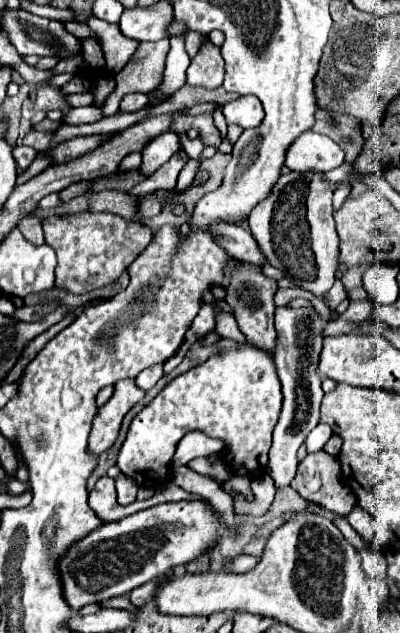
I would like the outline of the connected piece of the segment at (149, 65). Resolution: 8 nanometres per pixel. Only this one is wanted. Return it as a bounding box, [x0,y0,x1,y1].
[102,38,168,116]

